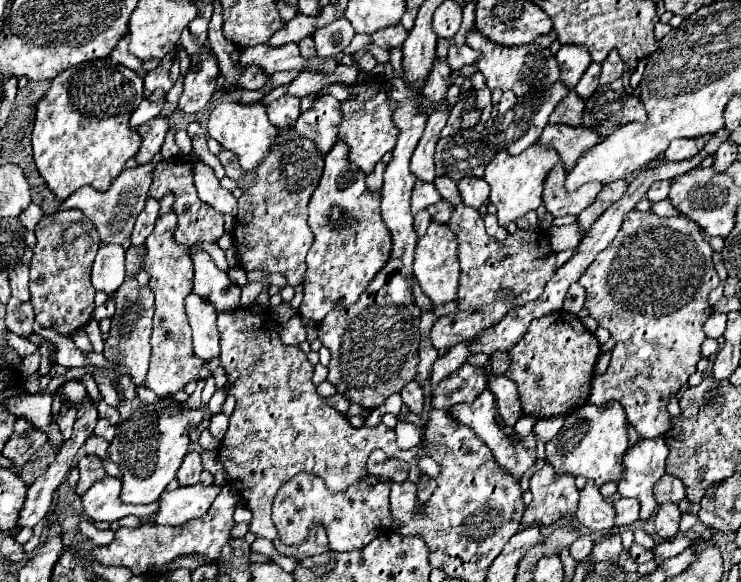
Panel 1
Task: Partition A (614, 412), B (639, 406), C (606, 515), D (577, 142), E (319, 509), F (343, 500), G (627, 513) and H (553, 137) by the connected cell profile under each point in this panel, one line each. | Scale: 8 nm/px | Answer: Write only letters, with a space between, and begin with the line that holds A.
A
B
C
D H
E F
G

